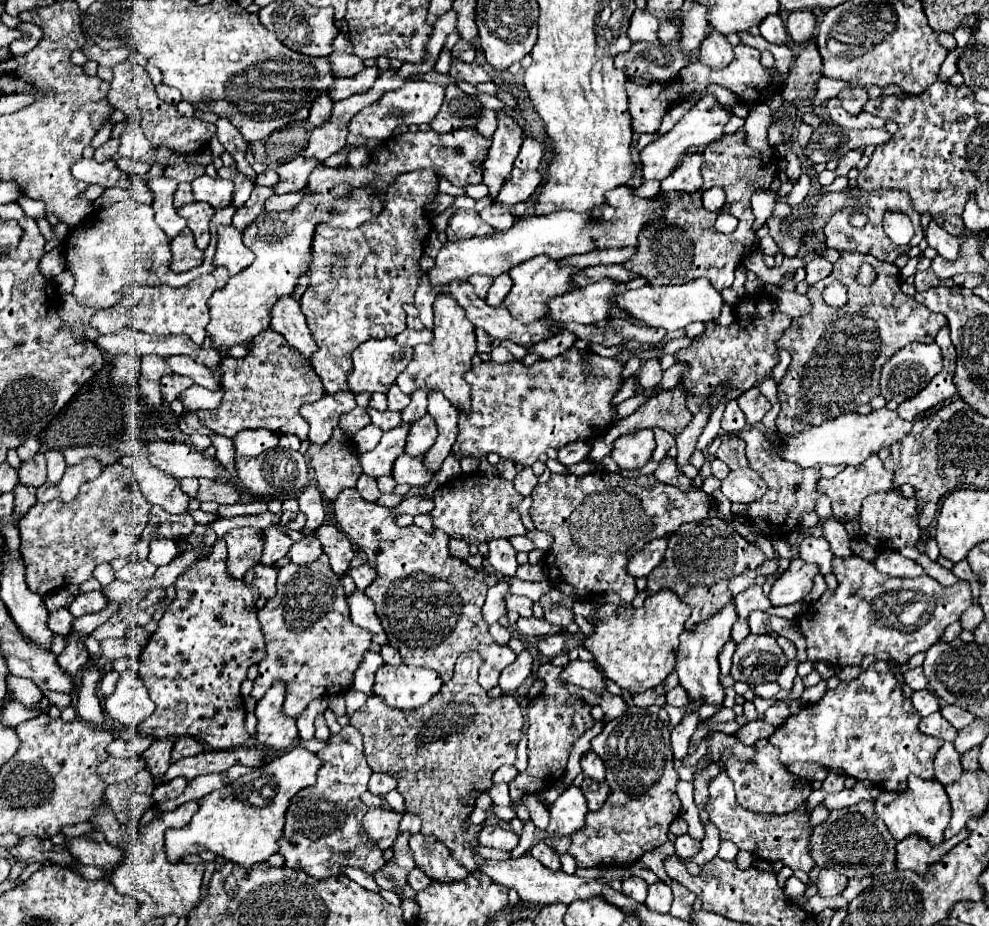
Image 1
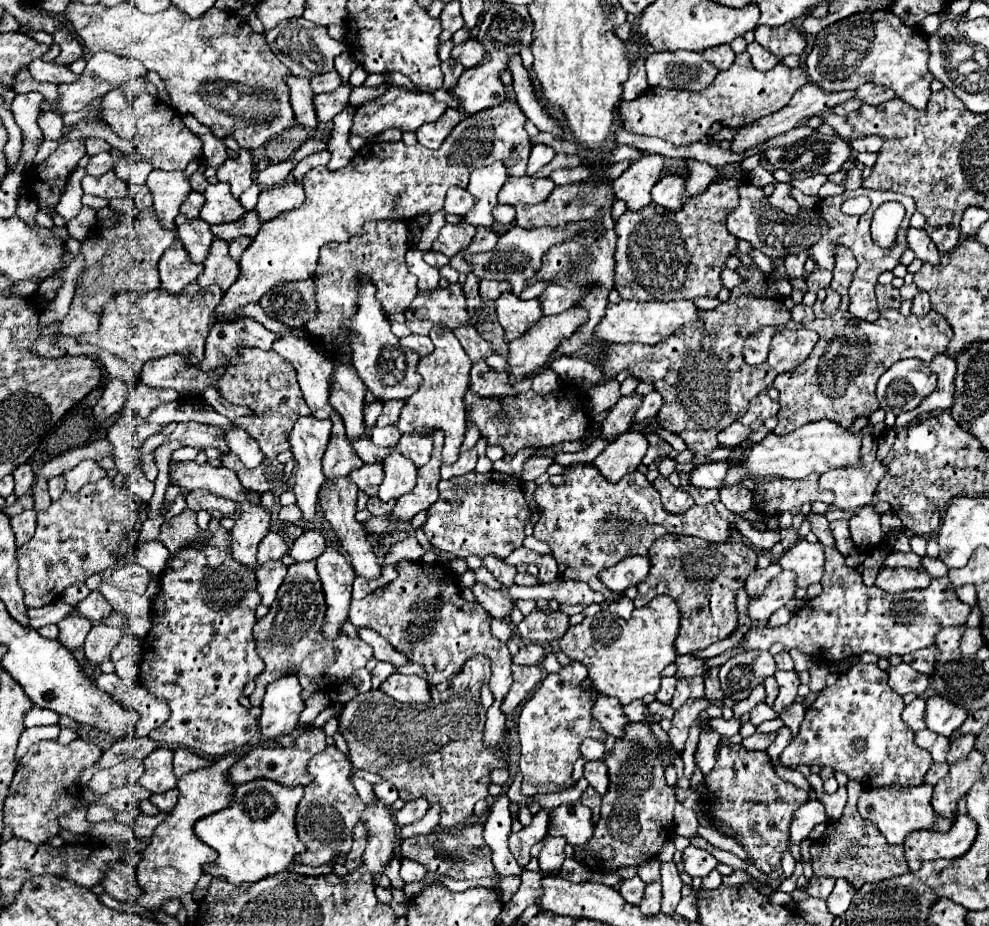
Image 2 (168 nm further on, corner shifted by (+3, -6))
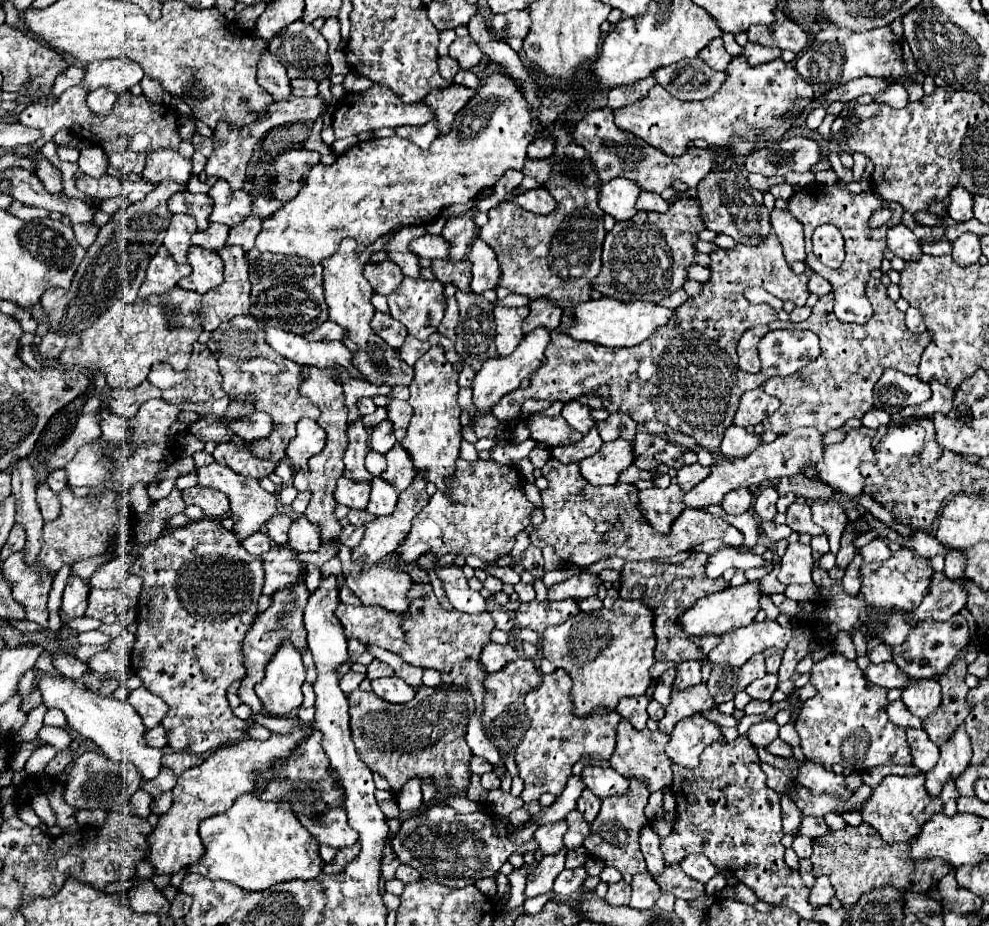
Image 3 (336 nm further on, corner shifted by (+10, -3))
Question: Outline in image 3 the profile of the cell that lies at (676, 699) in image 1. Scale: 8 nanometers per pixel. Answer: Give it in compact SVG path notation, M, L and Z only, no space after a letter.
M685 661L679 665L679 673L673 687L687 689L697 685L699 681L701 681L701 661Z

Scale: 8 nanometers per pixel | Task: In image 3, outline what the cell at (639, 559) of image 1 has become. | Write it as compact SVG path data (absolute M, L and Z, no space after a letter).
M579 573L569 577L563 583L557 583L553 587L549 587L547 591L547 599L549 601L563 601L563 599L585 599L597 593L597 585L601 583L601 579L593 573Z

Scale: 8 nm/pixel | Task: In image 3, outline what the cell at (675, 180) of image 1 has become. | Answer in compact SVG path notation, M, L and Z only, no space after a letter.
M641 191L637 203L635 203L635 209L637 211L657 211L657 213L665 213L669 207L669 203L657 195L657 193L649 193L649 191Z

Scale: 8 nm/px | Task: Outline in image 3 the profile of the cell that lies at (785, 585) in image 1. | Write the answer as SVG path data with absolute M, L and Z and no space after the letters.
M745 583L741 587L727 587L719 593L713 593L709 597L699 599L691 609L681 613L677 617L677 625L683 633L691 637L705 637L705 635L725 635L733 629L749 625L755 615L759 613L759 585L757 583Z

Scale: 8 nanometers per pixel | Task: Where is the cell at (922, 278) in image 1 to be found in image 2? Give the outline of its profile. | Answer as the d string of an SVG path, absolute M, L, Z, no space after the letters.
M918 292L912 302L914 302L912 312L914 312L916 316L924 316L924 314L930 310L930 300L928 300L928 294L926 294L926 292Z

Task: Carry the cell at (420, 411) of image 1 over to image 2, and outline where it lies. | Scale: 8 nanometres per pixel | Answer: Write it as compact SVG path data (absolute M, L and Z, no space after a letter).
M390 446L390 454L384 458L384 482L380 484L380 500L398 500L402 494L410 492L416 484L416 466L400 456L396 446Z

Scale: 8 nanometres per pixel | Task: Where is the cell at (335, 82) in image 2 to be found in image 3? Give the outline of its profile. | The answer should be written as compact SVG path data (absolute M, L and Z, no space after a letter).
M293 79L291 81L291 93L297 97L315 97L317 91L317 81L313 79Z

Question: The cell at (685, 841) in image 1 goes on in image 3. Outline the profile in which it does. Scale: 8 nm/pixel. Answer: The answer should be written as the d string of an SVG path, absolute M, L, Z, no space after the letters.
M689 855L681 861L681 869L695 881L701 881L701 883L707 883L711 877L715 877L719 873L719 869L707 859L707 857L701 857L701 855Z

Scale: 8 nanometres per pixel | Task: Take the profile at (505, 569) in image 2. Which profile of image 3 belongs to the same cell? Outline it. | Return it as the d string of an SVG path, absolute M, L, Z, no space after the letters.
M477 569L477 571L475 571L475 577L477 577L477 579L483 583L483 587L485 587L487 591L491 591L491 593L499 593L501 587L503 587L503 583L501 583L499 579L487 575L483 569Z

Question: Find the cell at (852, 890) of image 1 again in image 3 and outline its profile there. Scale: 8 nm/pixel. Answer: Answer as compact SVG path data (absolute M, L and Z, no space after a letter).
M815 877L815 883L813 883L813 887L809 889L809 903L811 903L813 907L829 905L833 893L835 893L835 889L831 887L831 883L829 883L827 877Z

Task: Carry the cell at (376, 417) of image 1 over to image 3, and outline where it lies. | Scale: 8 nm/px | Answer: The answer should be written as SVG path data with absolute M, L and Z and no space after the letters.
M389 419L381 421L373 431L371 431L371 449L377 453L387 453L389 449L393 449L393 445L397 443L395 435L393 435L393 423Z

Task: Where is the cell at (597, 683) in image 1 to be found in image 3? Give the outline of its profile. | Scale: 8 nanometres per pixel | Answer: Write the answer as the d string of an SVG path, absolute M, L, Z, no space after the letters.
M621 719L619 727L617 727L617 747L611 757L611 765L617 773L621 773L627 779L637 777L637 779L645 781L645 785L649 785L649 793L663 791L665 787L671 787L671 783L673 783L671 761L665 755L667 741L669 741L669 735L659 729L655 733L651 733L649 729L637 731L627 719Z

